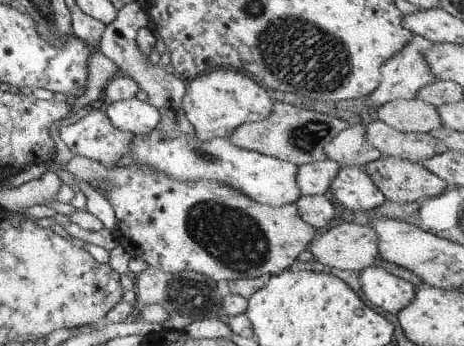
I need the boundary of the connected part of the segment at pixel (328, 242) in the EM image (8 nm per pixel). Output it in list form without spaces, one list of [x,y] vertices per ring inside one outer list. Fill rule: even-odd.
[[[356,220],[352,223],[336,223],[329,225],[322,232],[315,235],[309,245],[314,259],[331,267],[341,270],[362,271],[373,266],[379,259],[379,238],[377,232],[364,222]]]

